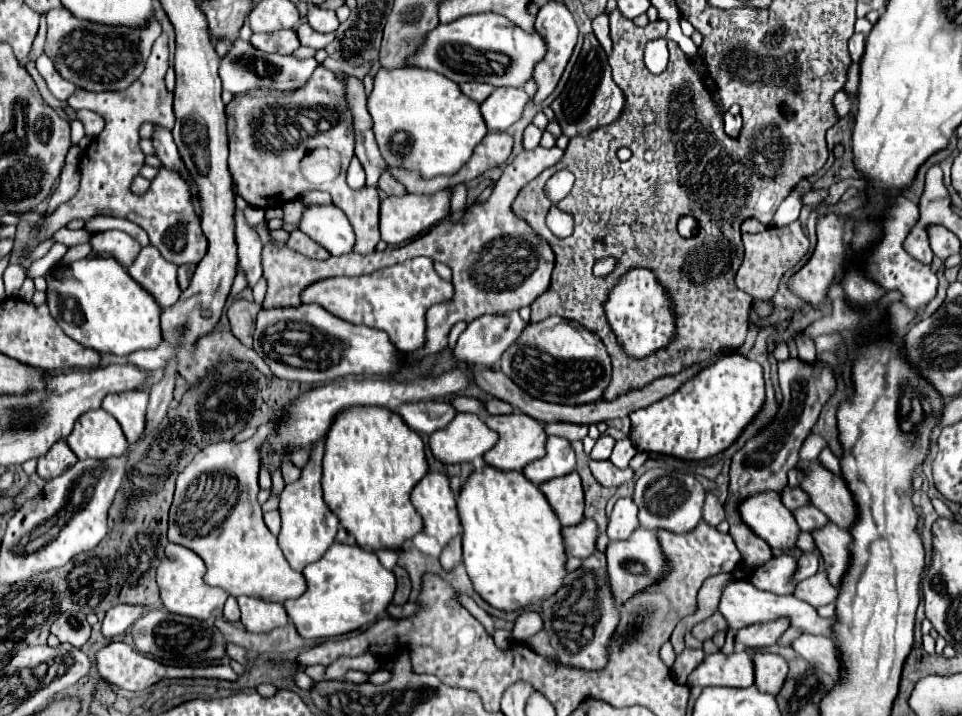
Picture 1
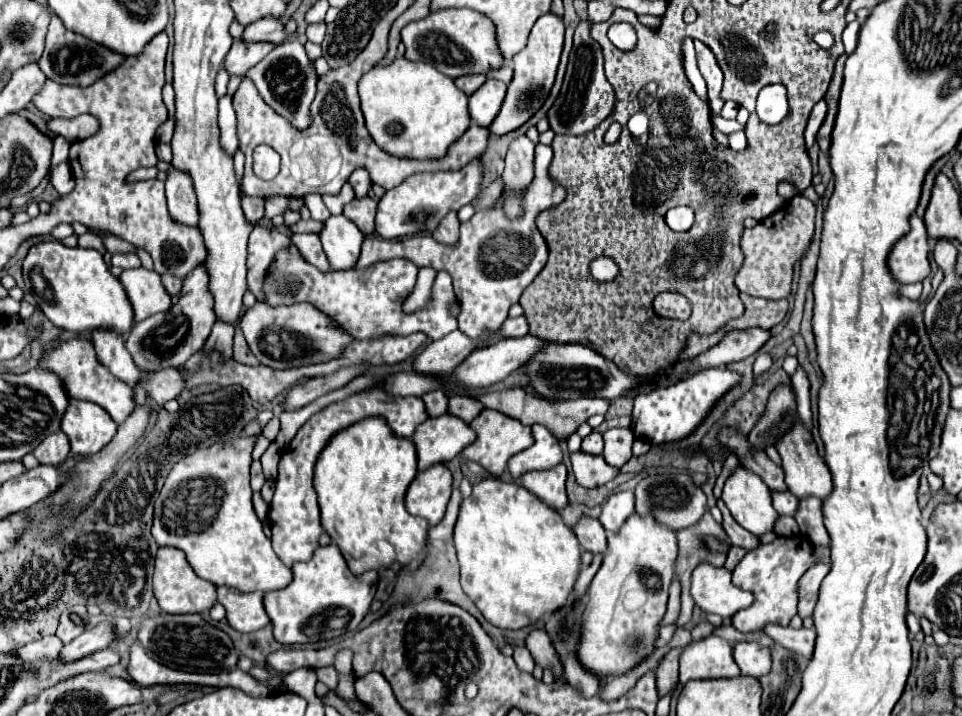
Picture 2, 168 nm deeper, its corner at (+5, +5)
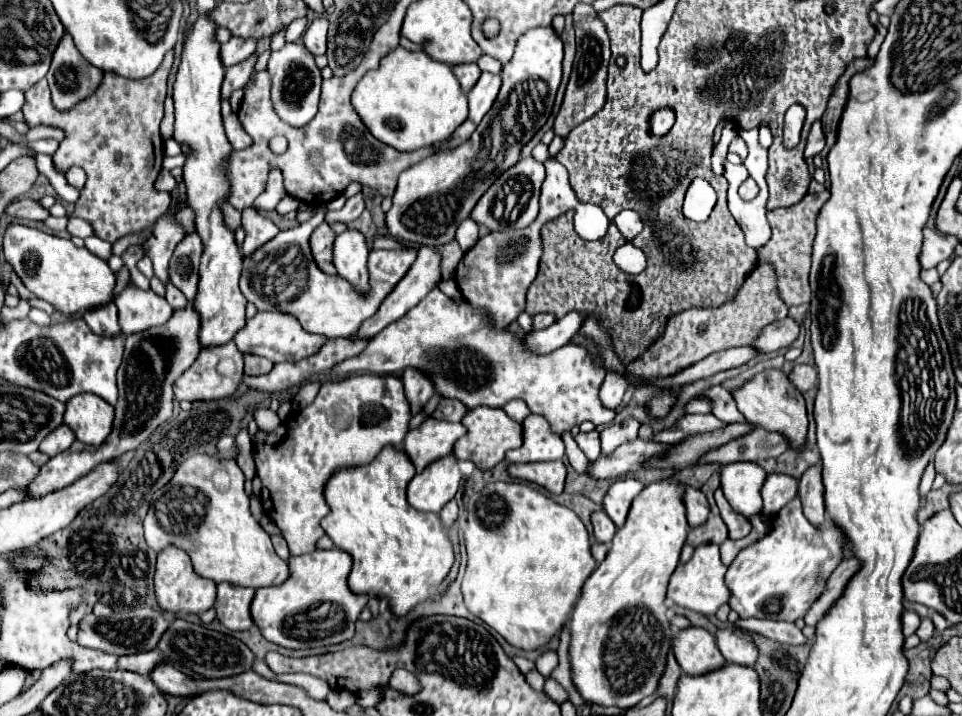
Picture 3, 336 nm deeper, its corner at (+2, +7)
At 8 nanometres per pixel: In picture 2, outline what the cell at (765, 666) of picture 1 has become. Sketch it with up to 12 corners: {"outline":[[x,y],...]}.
{"outline":[[735,643],[741,675],[759,679],[771,671],[771,649]]}

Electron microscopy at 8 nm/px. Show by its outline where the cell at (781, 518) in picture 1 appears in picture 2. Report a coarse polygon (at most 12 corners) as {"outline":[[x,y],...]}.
{"outline":[[749,469],[723,487],[733,519],[753,535],[775,531],[769,487]]}

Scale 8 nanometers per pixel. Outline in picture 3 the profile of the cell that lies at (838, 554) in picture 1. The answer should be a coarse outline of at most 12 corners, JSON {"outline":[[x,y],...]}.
{"outline":[[812,465],[798,485],[798,497],[812,525],[826,521],[822,465]]}

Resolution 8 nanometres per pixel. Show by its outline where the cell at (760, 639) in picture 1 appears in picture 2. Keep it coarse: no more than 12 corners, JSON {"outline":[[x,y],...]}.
{"outline":[[777,537],[749,551],[733,583],[757,601],[733,617],[741,633],[789,625],[797,581],[815,547]]}

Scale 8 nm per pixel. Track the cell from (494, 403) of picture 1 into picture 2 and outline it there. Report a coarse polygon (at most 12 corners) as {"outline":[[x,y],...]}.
{"outline":[[469,395],[449,397],[449,413],[471,423],[483,403]]}

